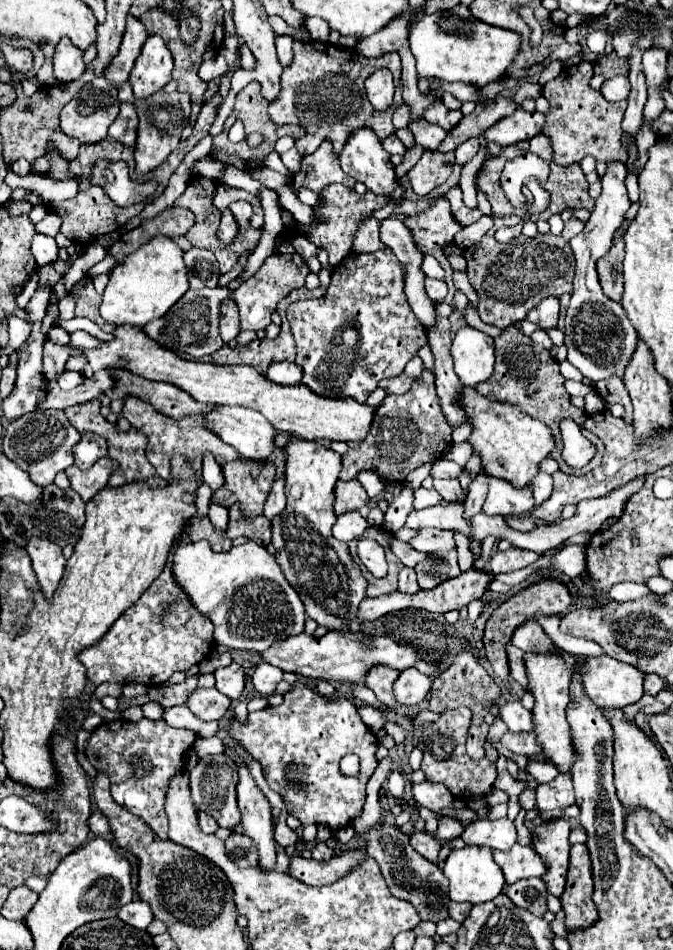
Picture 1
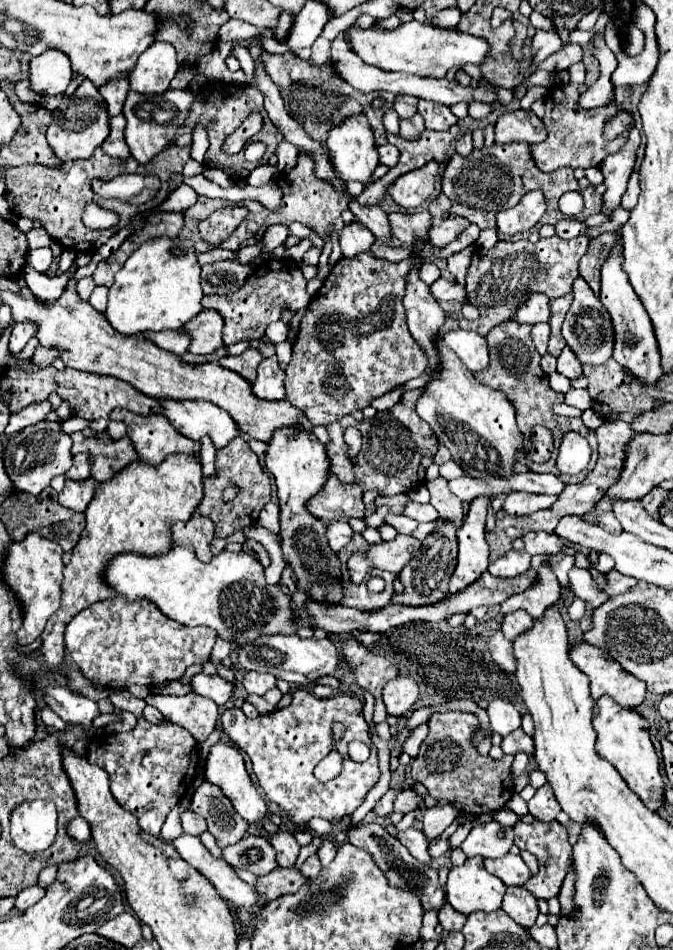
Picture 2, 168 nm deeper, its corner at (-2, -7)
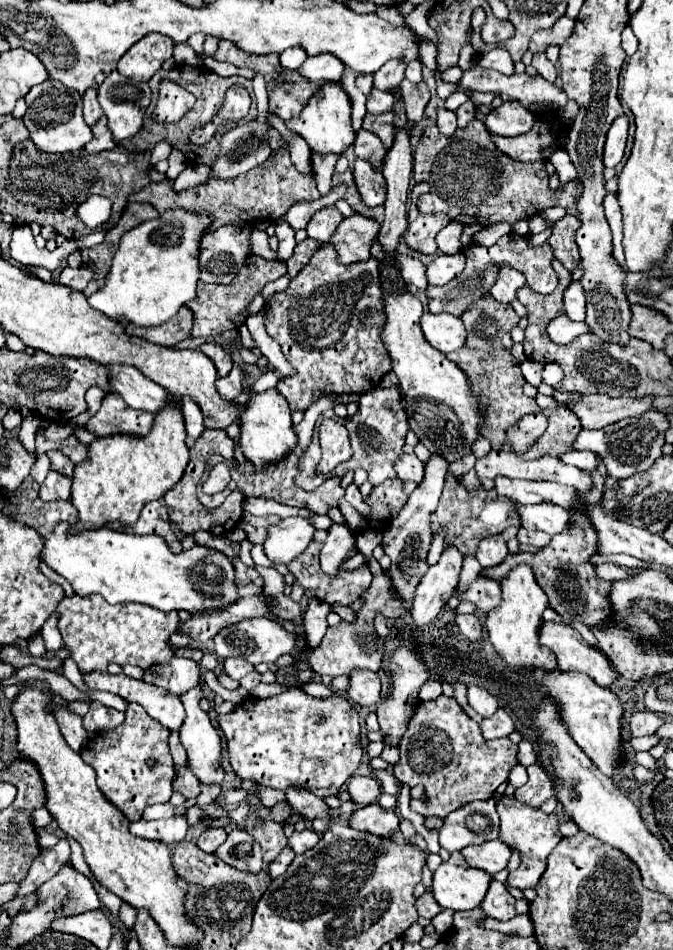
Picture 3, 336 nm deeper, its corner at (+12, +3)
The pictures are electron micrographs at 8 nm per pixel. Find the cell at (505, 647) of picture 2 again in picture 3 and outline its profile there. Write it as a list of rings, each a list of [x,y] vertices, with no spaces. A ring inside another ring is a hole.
[[[457,615],[455,619],[457,627],[461,629],[461,633],[469,639],[469,641],[481,641],[483,637],[483,625],[475,615]]]

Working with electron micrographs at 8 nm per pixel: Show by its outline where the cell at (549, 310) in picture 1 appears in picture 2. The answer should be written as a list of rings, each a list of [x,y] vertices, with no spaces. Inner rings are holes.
[[[531,293],[527,295],[527,301],[519,307],[519,311],[515,313],[515,321],[519,323],[539,323],[539,321],[547,321],[551,311],[547,309],[547,297],[543,293]]]

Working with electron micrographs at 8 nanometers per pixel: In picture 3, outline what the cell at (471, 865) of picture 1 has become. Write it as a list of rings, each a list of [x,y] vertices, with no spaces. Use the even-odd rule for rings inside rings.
[[[455,851],[449,861],[441,863],[433,873],[433,897],[443,909],[469,911],[481,905],[491,875],[467,865],[461,851]]]

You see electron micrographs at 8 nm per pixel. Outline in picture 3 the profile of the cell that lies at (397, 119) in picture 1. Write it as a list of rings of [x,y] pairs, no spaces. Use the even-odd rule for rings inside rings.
[[[387,61],[377,73],[373,73],[375,89],[385,89],[385,91],[393,91],[401,85],[403,81],[403,73],[405,73],[407,65],[401,65],[399,61]]]

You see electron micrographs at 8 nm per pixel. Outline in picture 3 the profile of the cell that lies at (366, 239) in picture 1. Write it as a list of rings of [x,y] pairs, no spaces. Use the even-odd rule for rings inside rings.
[[[325,207],[311,217],[311,221],[305,229],[311,239],[317,239],[319,243],[327,243],[329,237],[333,237],[333,233],[341,221],[343,221],[343,215],[335,207]]]

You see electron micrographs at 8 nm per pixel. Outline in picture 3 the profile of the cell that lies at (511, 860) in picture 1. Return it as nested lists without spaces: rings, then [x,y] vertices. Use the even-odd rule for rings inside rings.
[[[493,839],[493,841],[487,841],[485,845],[477,845],[477,847],[465,847],[461,853],[465,855],[465,859],[471,867],[483,869],[489,875],[495,875],[497,871],[505,869],[509,863],[509,857],[511,857],[509,847],[501,839]]]

